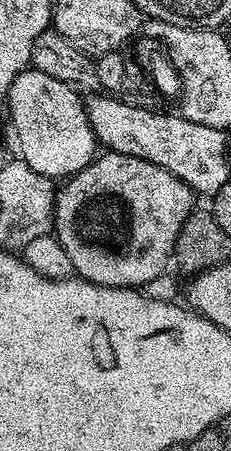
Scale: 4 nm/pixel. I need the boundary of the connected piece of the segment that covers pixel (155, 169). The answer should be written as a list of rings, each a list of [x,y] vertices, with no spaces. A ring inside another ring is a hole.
[[[109,150],[103,151],[90,161],[90,165],[77,169],[71,176],[74,177],[56,192],[53,231],[64,250],[68,250],[68,258],[72,258],[74,271],[81,279],[104,286],[141,289],[152,282],[156,274],[167,271],[176,238],[196,208],[194,189],[152,162]]]

